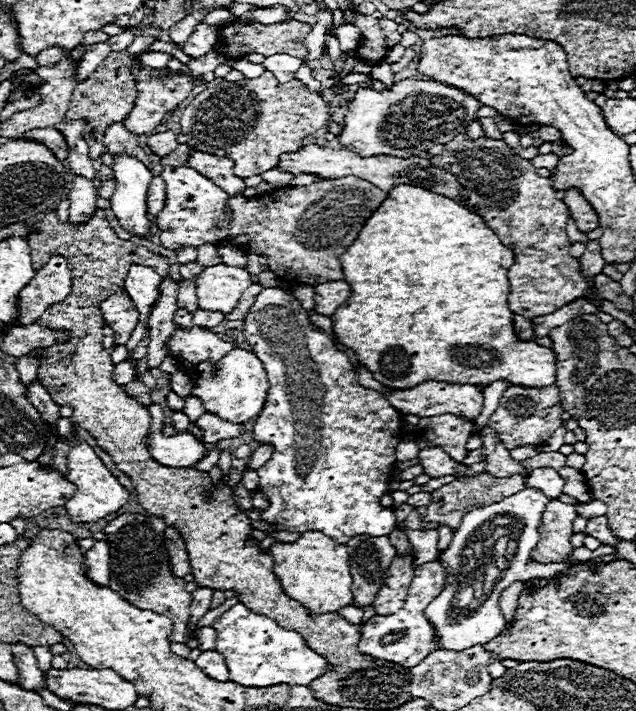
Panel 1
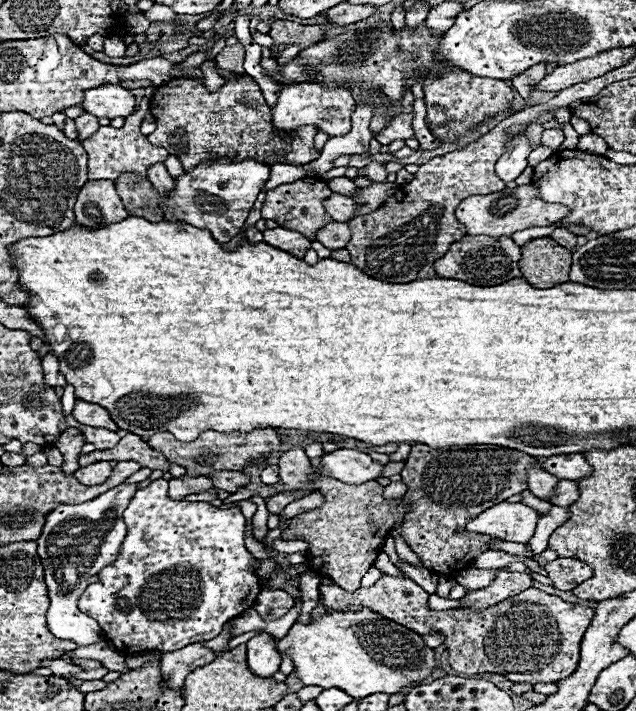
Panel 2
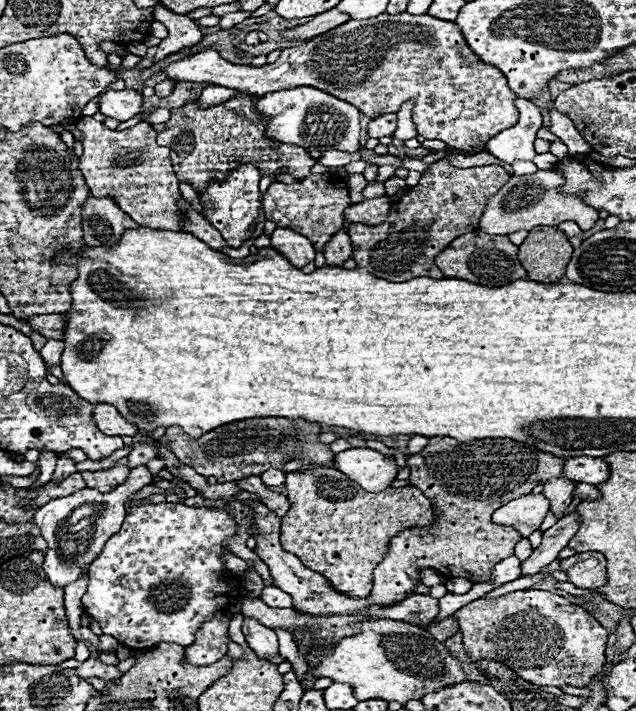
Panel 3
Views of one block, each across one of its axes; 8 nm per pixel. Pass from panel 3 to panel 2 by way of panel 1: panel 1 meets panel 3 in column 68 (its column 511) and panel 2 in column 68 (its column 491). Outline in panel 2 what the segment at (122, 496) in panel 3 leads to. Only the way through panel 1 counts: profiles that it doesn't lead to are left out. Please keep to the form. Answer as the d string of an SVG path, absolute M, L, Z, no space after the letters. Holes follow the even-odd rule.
M120 484L86 504L60 504L50 516L46 516L42 536L38 538L38 556L44 566L50 598L46 626L56 638L76 642L78 646L98 644L104 638L102 632L98 632L98 622L78 610L78 598L86 590L88 578L96 576L104 566L110 566L118 558L126 536L122 512L134 492L136 484Z

